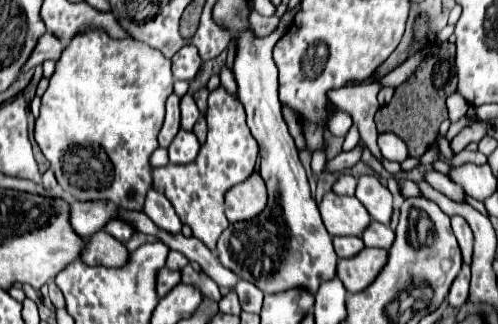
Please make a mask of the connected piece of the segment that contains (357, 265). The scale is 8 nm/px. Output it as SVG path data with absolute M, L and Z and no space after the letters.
M361 249L355 257L339 259L337 263L337 277L345 285L347 293L357 293L369 287L373 279L377 277L377 271L381 271L381 265L385 265L387 249Z

